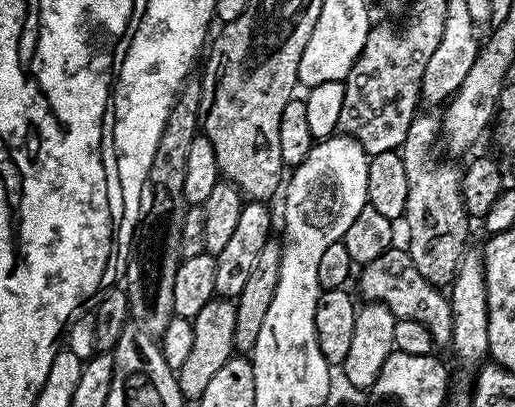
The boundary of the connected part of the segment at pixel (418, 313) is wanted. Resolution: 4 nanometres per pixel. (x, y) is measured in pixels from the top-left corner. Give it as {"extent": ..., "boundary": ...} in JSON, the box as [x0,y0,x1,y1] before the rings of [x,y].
{"extent":[360,246,453,348],"boundary":[[[404,246],[388,247],[379,253],[379,257],[375,257],[375,261],[364,264],[360,271],[362,300],[387,305],[398,319],[410,319],[419,321],[419,325],[427,325],[427,333],[431,333],[438,348],[448,348],[452,344],[453,318],[448,294],[438,284],[427,281],[419,269],[415,269],[415,261],[411,261]]]}

